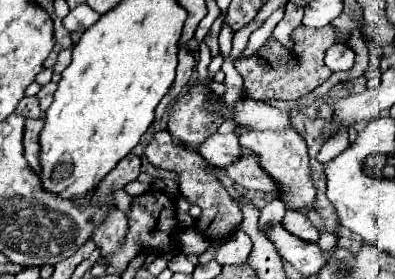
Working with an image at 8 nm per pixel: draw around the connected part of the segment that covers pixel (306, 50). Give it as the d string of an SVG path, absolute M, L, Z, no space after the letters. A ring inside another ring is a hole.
M300 26L300 28L294 30L292 38L294 38L294 50L296 50L296 54L298 54L300 66L294 66L294 68L284 68L284 66L276 66L276 64L262 66L262 64L258 62L258 56L240 58L240 60L236 62L236 70L238 70L240 76L244 78L244 90L246 90L246 94L248 94L250 98L290 102L290 100L302 98L304 94L312 92L314 88L318 88L322 82L326 82L326 80L330 78L332 70L326 68L326 64L324 64L324 54L326 54L326 50L334 44L334 28L332 28L332 26L326 26L326 28L320 28L320 30L312 30L312 28Z

